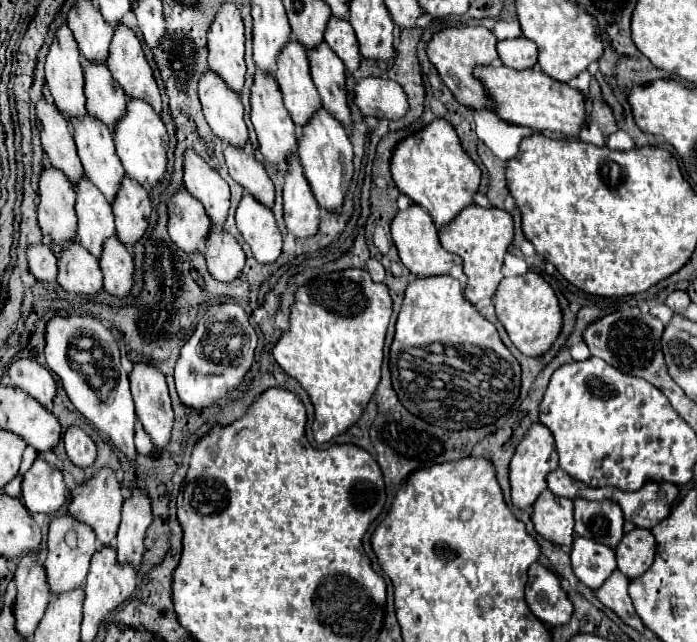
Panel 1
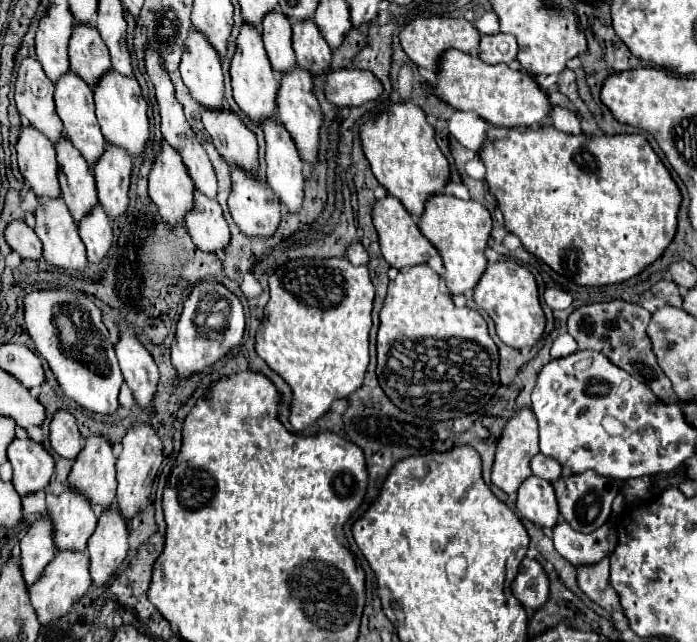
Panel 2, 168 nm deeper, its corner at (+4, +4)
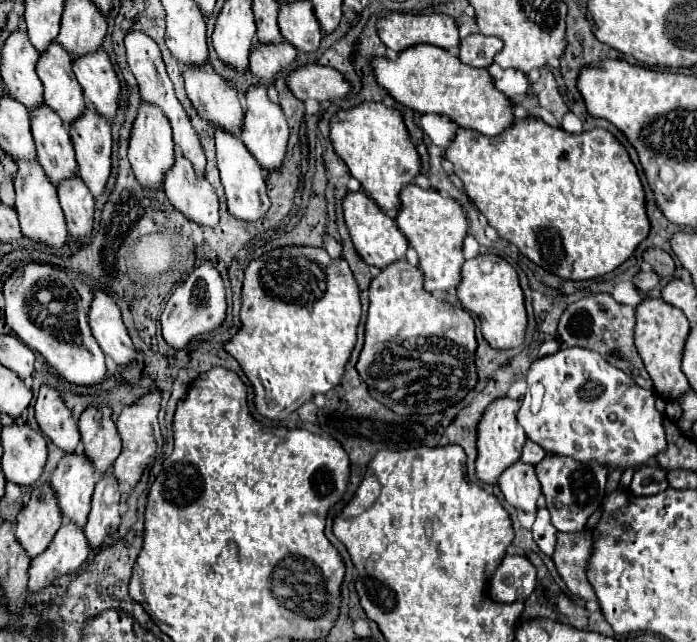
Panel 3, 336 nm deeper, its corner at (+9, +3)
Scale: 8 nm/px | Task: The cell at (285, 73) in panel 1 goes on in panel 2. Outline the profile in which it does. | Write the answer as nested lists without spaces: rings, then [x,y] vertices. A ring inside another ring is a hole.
[[[277,9],[267,13],[267,19],[263,19],[263,43],[277,73],[295,67],[295,51],[291,47],[291,23]]]

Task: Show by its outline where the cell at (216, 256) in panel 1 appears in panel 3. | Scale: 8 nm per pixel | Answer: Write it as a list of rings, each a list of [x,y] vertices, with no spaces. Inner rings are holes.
[[[176,154],[174,170],[166,174],[164,194],[186,220],[210,228],[218,224],[218,198],[214,188],[204,178],[198,178],[190,162],[180,154]]]

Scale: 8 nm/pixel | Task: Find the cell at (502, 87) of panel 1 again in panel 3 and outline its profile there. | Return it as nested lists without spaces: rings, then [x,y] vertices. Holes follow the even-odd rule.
[[[417,44],[414,50],[398,54],[396,60],[374,58],[376,80],[398,102],[420,114],[442,114],[452,118],[460,128],[478,130],[484,136],[498,136],[514,124],[514,102],[496,88],[486,68],[470,68],[460,58],[438,46]]]

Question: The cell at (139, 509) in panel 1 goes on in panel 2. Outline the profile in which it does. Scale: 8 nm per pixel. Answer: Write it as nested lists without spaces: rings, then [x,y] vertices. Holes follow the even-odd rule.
[[[139,423],[127,429],[121,445],[123,445],[123,451],[117,459],[117,481],[119,481],[117,507],[123,513],[123,517],[135,517],[141,511],[141,507],[149,503],[153,479],[163,461],[163,443],[151,425]]]

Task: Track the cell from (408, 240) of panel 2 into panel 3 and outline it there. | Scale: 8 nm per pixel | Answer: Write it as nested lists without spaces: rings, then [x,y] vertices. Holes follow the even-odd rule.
[[[352,192],[344,198],[344,220],[346,226],[350,230],[352,242],[356,246],[356,250],[360,252],[360,256],[378,268],[386,268],[392,262],[398,260],[406,260],[406,252],[410,248],[410,242],[404,238],[404,234],[400,232],[398,224],[394,218],[390,218],[374,200],[370,200],[370,196],[366,196],[364,192]]]

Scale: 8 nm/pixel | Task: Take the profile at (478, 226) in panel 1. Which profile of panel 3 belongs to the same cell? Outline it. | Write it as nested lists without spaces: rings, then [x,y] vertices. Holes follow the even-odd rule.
[[[416,184],[402,190],[402,210],[396,216],[398,228],[408,238],[410,246],[420,256],[420,270],[424,272],[424,288],[428,292],[446,292],[462,282],[464,264],[464,238],[470,230],[464,208],[450,196],[442,196],[436,190],[424,190]]]

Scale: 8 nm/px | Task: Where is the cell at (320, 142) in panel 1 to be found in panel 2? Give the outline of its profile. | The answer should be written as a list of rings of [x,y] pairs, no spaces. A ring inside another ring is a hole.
[[[295,67],[289,69],[287,73],[283,73],[283,77],[279,79],[279,93],[277,93],[277,111],[279,111],[279,119],[285,125],[285,129],[291,133],[299,155],[305,163],[315,165],[317,159],[317,145],[319,145],[319,127],[321,127],[321,109],[319,103],[315,99],[315,95],[311,93],[313,81],[311,75],[303,69],[303,67]]]

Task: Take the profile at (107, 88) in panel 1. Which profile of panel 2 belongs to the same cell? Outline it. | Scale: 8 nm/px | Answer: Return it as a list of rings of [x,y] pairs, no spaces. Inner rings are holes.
[[[75,21],[69,41],[69,61],[71,71],[75,71],[87,85],[95,85],[95,81],[111,69],[107,45],[103,45],[95,25],[79,25]]]

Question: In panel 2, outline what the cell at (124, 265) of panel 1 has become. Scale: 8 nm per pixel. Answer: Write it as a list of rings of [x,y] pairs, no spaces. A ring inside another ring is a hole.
[[[97,205],[97,209],[91,209],[91,213],[79,221],[79,235],[85,243],[89,263],[101,263],[113,243],[109,217],[101,205]]]

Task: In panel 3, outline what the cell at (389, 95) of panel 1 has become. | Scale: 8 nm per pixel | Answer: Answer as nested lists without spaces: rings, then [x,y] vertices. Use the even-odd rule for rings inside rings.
[[[306,64],[304,68],[298,68],[288,76],[288,86],[296,98],[314,98],[318,102],[340,100],[352,92],[352,84],[338,70],[322,64]]]

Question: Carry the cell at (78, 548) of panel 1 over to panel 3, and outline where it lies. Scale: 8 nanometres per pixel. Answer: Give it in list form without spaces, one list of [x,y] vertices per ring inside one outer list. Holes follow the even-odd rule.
[[[80,450],[66,454],[52,472],[50,486],[56,494],[62,518],[84,528],[96,486],[94,466],[90,466],[86,456]]]

